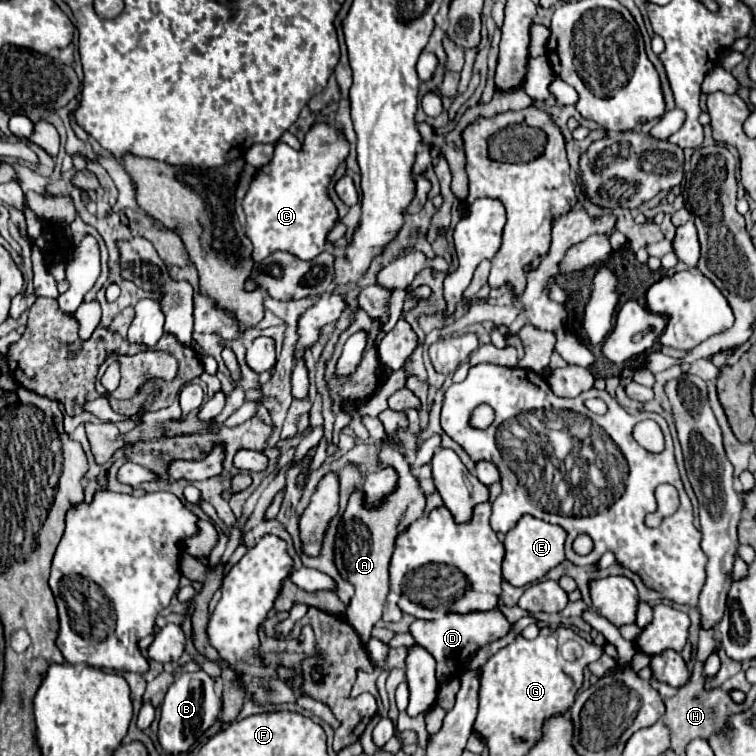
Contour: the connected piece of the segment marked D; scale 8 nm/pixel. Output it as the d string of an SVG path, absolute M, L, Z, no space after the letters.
M499 609L485 611L485 613L467 613L467 615L457 615L457 613L447 613L441 619L435 621L423 621L417 619L411 625L411 635L415 637L417 645L427 649L433 659L437 661L437 677L439 681L445 681L447 677L455 677L459 667L465 667L469 657L475 655L483 645L505 637L511 629L511 623L505 619L505 615Z

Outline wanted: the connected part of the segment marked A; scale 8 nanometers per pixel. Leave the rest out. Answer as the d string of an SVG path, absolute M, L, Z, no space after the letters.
M387 409L387 411L379 413L379 419L381 419L381 423L385 427L385 433L387 433L387 437L381 441L379 453L377 453L379 469L391 467L391 469L397 471L397 477L399 477L397 479L397 489L393 493L389 493L389 497L385 497L385 501L381 501L381 505L377 505L377 509L367 509L365 507L361 487L357 487L353 491L353 495L349 497L349 509L343 513L343 529L345 529L343 533L345 533L345 539L353 539L353 537L349 537L351 533L347 533L347 525L349 525L349 529L359 531L359 533L355 533L355 537L367 537L369 543L367 545L363 545L363 543L353 545L353 541L351 543L345 541L343 557L339 553L339 559L337 559L339 575L355 587L355 595L353 595L349 607L347 607L347 621L357 631L357 635L361 637L363 643L369 641L373 625L381 619L383 605L385 605L387 595L389 595L389 571L387 571L387 567L389 567L389 561L391 561L391 555L393 555L395 537L399 533L399 521L405 515L409 503L415 501L417 497L421 497L419 481L413 477L405 455L397 449L397 429L407 429L409 427L407 415L403 411Z

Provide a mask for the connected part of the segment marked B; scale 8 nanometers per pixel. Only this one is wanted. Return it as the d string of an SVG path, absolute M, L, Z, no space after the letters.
M205 671L195 673L181 673L169 685L167 695L161 703L161 719L159 719L159 743L169 755L185 753L191 745L213 725L213 721L221 713L221 699L215 693L215 683Z

